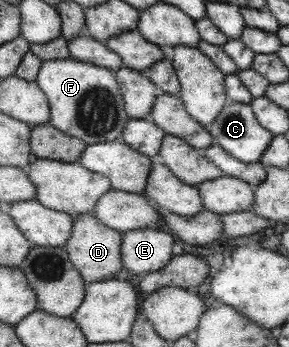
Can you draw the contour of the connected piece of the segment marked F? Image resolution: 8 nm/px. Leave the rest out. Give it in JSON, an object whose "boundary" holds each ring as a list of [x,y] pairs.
{"boundary":[[[69,56],[42,61],[35,82],[49,105],[48,124],[53,128],[83,140],[86,145],[120,139],[122,128],[130,116],[124,110],[123,97],[113,71]]]}

